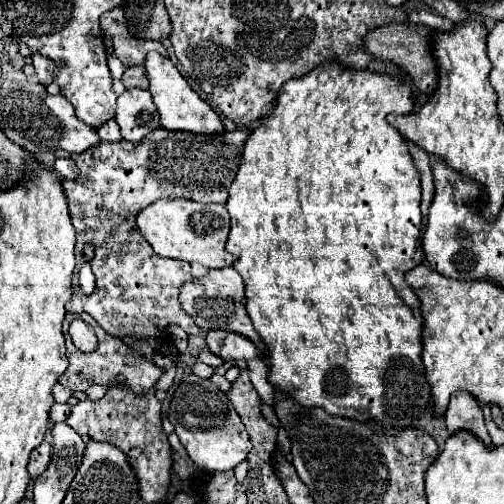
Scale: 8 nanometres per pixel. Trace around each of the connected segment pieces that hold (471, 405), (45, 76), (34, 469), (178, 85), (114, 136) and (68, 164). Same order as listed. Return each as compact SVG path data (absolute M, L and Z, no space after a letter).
M457 391L455 397L451 397L449 407L445 411L445 423L447 423L449 433L467 429L475 433L481 441L485 441L485 445L491 445L491 437L483 423L483 413L479 409L479 403L467 391Z
M31 55L33 57L33 67L35 67L35 75L39 79L41 85L49 85L53 83L53 69L55 65L51 65L51 61L47 61L47 57L39 57L39 55Z
M43 441L37 449L31 451L31 459L29 459L27 469L29 469L29 473L31 473L33 479L39 477L47 469L49 459L51 459L51 445L47 441Z
M157 51L147 53L145 59L145 73L149 79L149 91L157 105L161 125L171 131L191 131L191 133L221 133L223 123L221 117L189 87L185 77L177 71L169 57L159 55Z
M115 119L105 121L105 123L97 129L97 133L99 133L99 137L101 137L103 141L121 141L121 139L123 139L123 137L121 137L121 131L119 131L119 125L117 125Z
M71 157L69 159L57 159L53 167L65 179L75 179L79 175L79 169L77 169L77 165L75 165L75 161Z

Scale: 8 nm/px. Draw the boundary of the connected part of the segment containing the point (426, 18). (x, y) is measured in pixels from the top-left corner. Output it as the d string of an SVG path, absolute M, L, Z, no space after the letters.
M424 11L424 13L422 13L422 24L434 30L438 29L441 31L452 31L455 27L455 23L450 19L439 14L437 15L431 11Z

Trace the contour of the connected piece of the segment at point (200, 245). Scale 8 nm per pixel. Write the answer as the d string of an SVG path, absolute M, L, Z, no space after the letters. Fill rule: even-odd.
M185 199L185 203L149 205L143 211L139 211L137 227L143 239L161 257L201 263L209 269L227 267L235 261L235 257L225 251L225 241L229 235L229 213L225 205L215 205L215 203L205 205L191 199Z

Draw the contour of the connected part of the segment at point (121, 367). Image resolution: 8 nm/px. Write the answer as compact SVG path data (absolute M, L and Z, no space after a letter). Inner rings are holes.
M67 313L65 315L65 321L63 321L63 333L65 333L65 339L67 339L67 357L69 357L69 369L59 377L59 383L71 387L73 391L85 391L89 385L111 385L115 383L115 377L117 375L123 375L127 379L127 387L131 387L133 391L139 391L139 393L145 393L147 389L151 389L163 375L163 369L159 365L155 365L151 359L143 357L141 353L135 353L135 349L127 347L123 341L119 341L117 337L111 337L109 333L105 333L103 329L99 329L99 325L87 315L87 313L79 313L75 315L79 319L83 319L85 323L89 323L95 333L97 333L97 349L93 353L83 353L79 351L71 337L69 337L69 323L73 321L73 313Z

